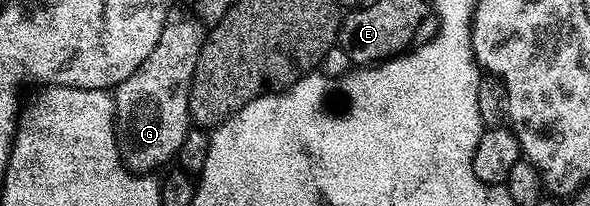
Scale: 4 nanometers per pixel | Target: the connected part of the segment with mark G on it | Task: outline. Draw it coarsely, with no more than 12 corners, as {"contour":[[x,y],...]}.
{"contour":[[169,20],[114,90],[120,160],[148,175],[179,154],[206,36]]}

